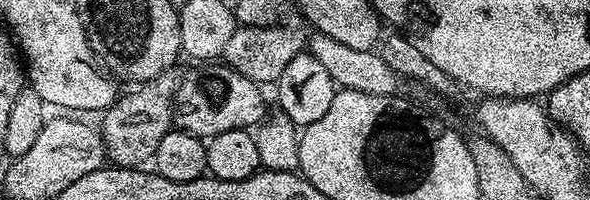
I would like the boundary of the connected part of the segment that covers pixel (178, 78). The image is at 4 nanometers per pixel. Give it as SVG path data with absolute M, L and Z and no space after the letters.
M174 65L155 76L153 80L142 82L136 86L135 91L116 98L114 104L109 108L102 110L103 125L101 132L103 134L103 151L108 162L111 162L116 168L142 168L148 164L155 156L156 149L161 139L169 133L173 127L174 120L174 99L177 87L184 79L184 72L180 71L180 66Z

